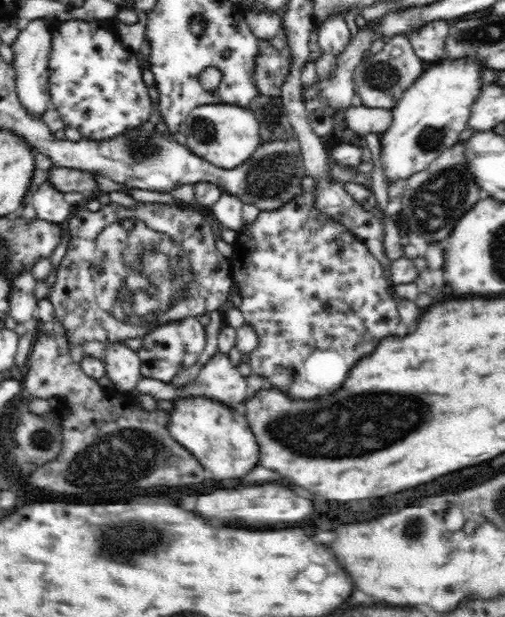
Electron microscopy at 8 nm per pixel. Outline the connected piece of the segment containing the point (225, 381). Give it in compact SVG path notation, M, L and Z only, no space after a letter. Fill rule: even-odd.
M217 351L209 361L204 364L194 381L187 383L179 388L173 388L170 383L164 383L158 380L142 377L136 386L137 390L143 394L148 394L158 399L174 401L175 399L184 399L185 397L209 397L229 407L239 404L239 402L245 402L251 395L248 391L248 384L246 378L243 377L237 367L235 367L228 355Z

